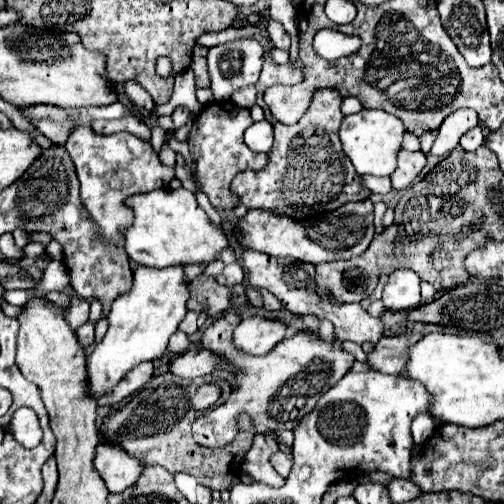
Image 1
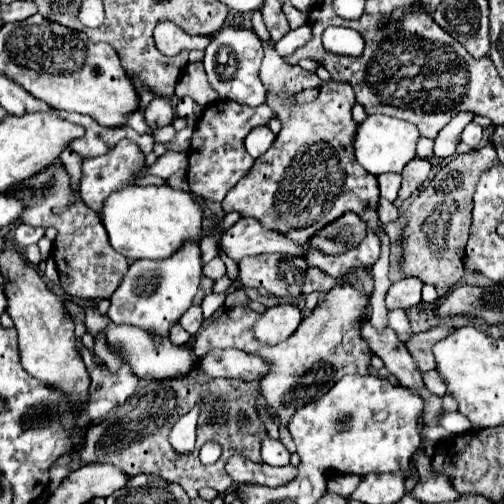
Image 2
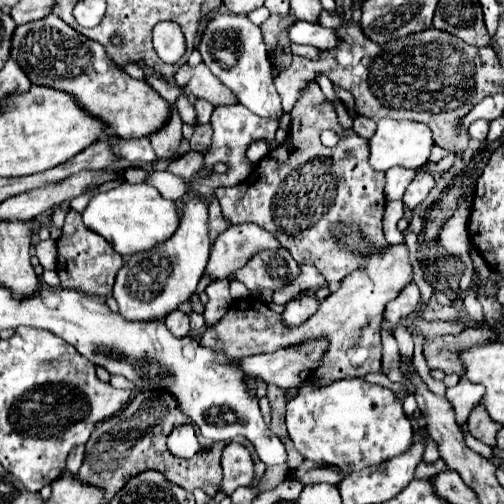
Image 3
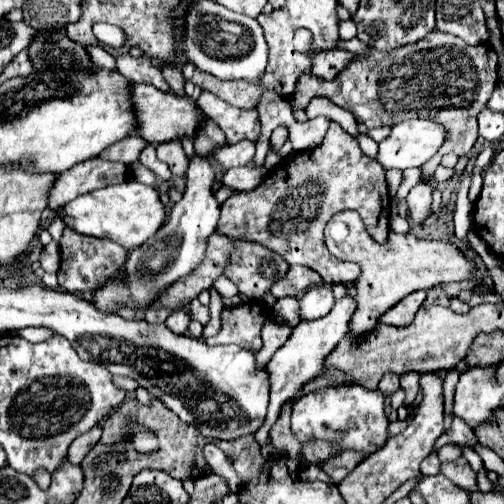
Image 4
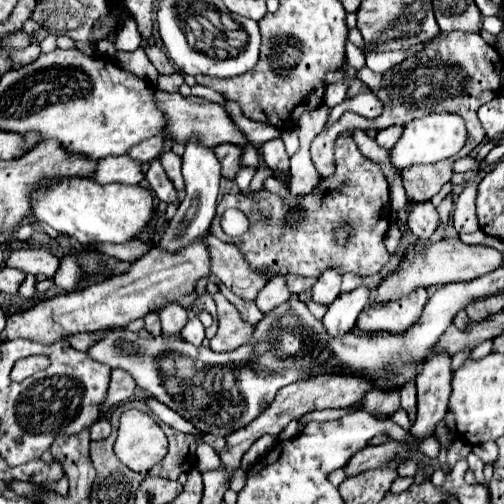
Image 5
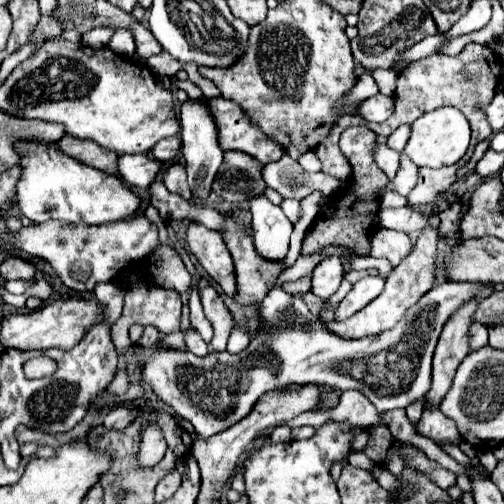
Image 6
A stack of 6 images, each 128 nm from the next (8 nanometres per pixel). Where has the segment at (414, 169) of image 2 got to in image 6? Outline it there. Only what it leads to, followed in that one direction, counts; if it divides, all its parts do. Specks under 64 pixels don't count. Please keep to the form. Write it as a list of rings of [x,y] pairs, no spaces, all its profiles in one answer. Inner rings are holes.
[[[426,226],[420,232],[418,242],[414,244],[412,252],[386,278],[384,292],[376,300],[372,300],[372,304],[364,306],[364,310],[356,312],[352,318],[342,320],[342,322],[328,322],[328,330],[332,330],[334,334],[338,334],[342,338],[362,338],[362,336],[370,336],[370,334],[380,334],[384,330],[392,330],[398,324],[398,320],[406,314],[406,310],[410,306],[414,306],[432,288],[436,244],[438,244],[438,228]]]

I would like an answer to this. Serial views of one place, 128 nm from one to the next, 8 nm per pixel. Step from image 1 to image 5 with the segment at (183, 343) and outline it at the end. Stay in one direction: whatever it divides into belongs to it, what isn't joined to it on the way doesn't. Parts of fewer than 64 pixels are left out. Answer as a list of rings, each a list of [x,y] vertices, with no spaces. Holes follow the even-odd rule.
[[[166,304],[162,310],[158,310],[162,320],[162,334],[180,334],[184,324],[188,322],[186,310],[180,304]]]

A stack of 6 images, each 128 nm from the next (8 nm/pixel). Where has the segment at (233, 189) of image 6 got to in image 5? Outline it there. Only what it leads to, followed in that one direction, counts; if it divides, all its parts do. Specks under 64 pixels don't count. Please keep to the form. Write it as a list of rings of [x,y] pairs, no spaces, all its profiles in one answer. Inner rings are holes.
[[[220,144],[216,148],[212,148],[216,152],[216,158],[222,164],[222,176],[226,178],[234,178],[236,172],[242,168],[240,164],[240,148],[234,144]]]

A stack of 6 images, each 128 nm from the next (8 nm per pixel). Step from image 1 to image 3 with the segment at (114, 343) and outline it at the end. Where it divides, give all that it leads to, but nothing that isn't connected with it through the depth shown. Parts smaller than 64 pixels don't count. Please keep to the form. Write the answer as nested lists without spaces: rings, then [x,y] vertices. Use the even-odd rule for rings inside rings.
[[[190,200],[184,204],[180,226],[170,240],[148,252],[126,258],[114,284],[114,298],[118,302],[122,318],[140,322],[164,320],[170,312],[178,310],[178,306],[196,292],[196,286],[204,274],[210,254],[206,220],[208,220],[206,202]]]

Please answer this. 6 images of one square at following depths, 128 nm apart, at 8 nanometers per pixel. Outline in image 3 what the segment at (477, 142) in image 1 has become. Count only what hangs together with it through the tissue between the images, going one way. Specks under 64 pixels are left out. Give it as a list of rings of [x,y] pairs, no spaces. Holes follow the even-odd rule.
[[[486,120],[472,122],[470,128],[468,128],[468,134],[470,134],[472,140],[480,140],[482,142],[486,138],[486,134],[488,134],[488,122]]]

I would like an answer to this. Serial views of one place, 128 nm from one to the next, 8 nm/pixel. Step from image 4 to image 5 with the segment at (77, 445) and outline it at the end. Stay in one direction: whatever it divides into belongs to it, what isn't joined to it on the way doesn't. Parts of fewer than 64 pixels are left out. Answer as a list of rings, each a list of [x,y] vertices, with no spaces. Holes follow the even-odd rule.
[[[100,420],[100,422],[94,422],[94,424],[90,426],[90,440],[92,440],[92,442],[104,440],[108,434],[110,434],[110,422]]]

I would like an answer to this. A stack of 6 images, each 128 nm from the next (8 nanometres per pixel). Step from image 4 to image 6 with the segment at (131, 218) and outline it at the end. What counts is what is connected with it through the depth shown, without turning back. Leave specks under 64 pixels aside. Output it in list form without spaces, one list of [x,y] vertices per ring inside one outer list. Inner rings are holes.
[[[22,142],[16,144],[16,150],[22,154],[22,176],[16,190],[16,202],[22,214],[32,222],[40,224],[48,220],[60,220],[66,224],[84,222],[88,226],[100,226],[130,218],[140,208],[140,196],[132,192],[118,176],[104,174],[82,162],[76,162],[56,150],[54,144]]]

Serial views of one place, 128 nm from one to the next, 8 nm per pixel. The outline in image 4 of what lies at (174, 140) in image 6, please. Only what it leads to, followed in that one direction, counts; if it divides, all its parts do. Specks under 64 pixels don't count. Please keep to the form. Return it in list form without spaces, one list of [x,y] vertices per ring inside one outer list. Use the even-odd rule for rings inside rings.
[[[126,136],[124,140],[118,140],[116,144],[108,146],[106,152],[100,152],[100,160],[108,162],[122,162],[122,164],[132,164],[138,160],[138,154],[146,148],[146,140],[140,140],[140,136]]]

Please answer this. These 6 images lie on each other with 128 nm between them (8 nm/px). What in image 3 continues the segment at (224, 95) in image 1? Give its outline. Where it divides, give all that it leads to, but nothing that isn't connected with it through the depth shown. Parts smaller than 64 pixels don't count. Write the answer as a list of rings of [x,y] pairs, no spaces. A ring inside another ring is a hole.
[[[218,12],[210,20],[208,28],[204,30],[198,50],[202,54],[204,64],[210,68],[210,72],[224,86],[228,86],[236,94],[238,102],[242,106],[246,106],[250,112],[254,112],[258,116],[270,116],[270,119],[281,117],[285,113],[279,94],[274,88],[272,64],[266,54],[266,44],[264,44],[262,32],[256,24],[252,24],[248,20],[248,16]]]

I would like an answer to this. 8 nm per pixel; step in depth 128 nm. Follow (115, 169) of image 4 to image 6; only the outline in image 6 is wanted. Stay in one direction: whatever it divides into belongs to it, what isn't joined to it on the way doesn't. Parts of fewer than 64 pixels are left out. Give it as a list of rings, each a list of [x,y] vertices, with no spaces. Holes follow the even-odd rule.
[[[132,154],[118,158],[118,178],[122,178],[128,186],[148,188],[150,182],[160,174],[162,164],[150,160],[146,154]]]

